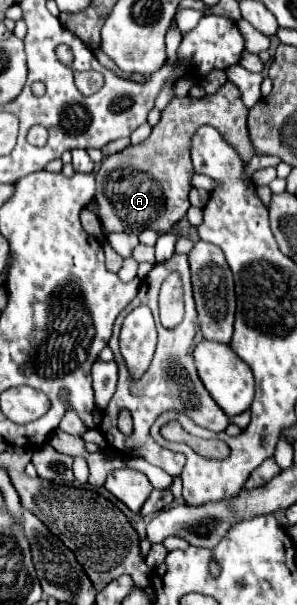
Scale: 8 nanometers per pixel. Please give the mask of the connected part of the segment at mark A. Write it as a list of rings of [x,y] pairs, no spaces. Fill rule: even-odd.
[[[227,81],[217,93],[201,99],[173,97],[161,111],[161,121],[153,127],[147,141],[129,145],[127,149],[103,159],[95,173],[97,189],[95,201],[99,207],[99,219],[107,231],[131,231],[141,233],[153,229],[157,233],[169,233],[189,209],[189,191],[193,189],[191,169],[191,137],[201,125],[215,127],[223,139],[239,153],[241,161],[249,163],[253,147],[247,135],[247,107],[241,101],[241,91],[235,83]]]

